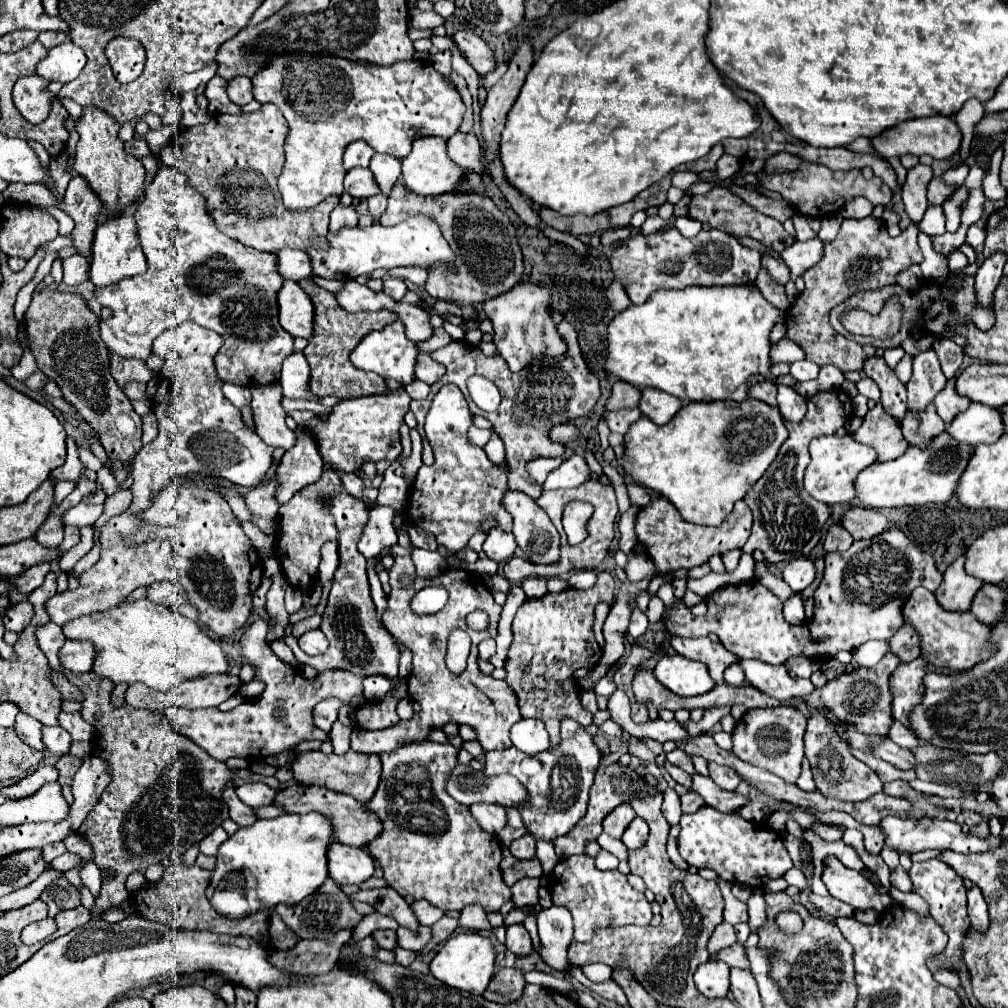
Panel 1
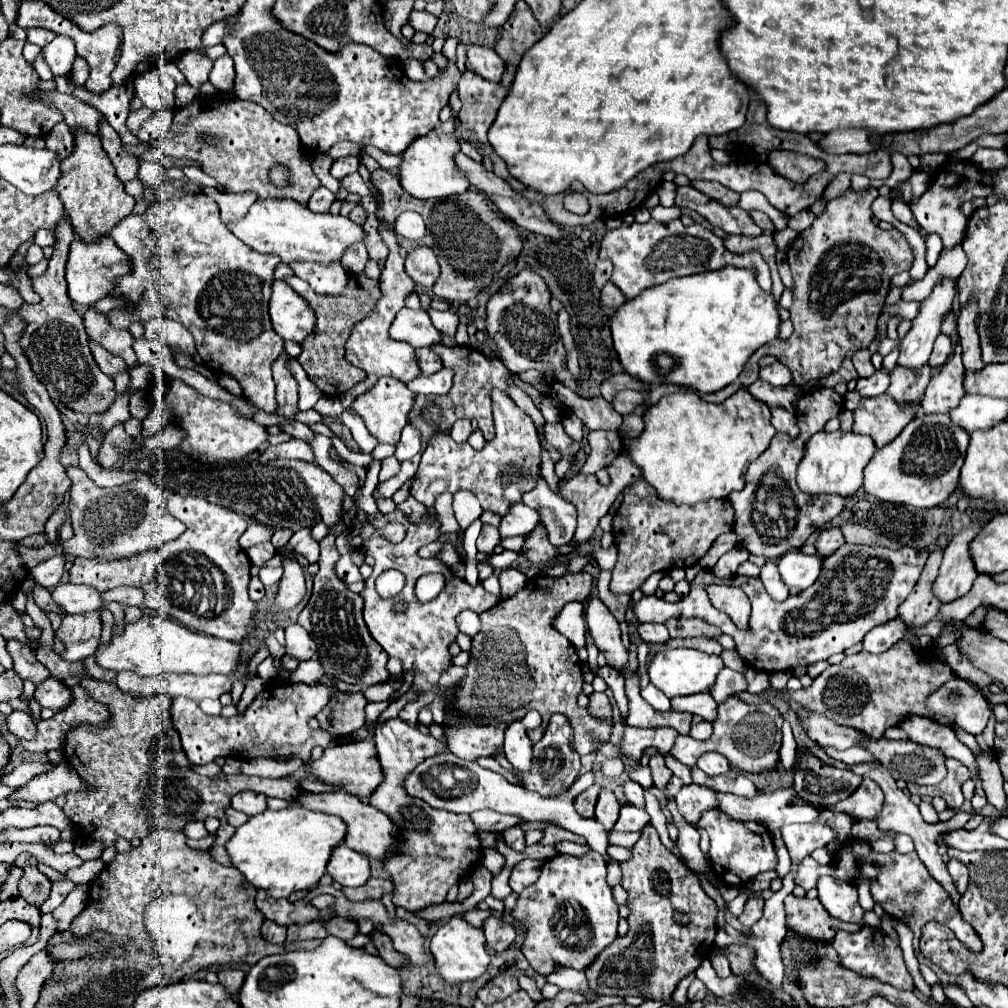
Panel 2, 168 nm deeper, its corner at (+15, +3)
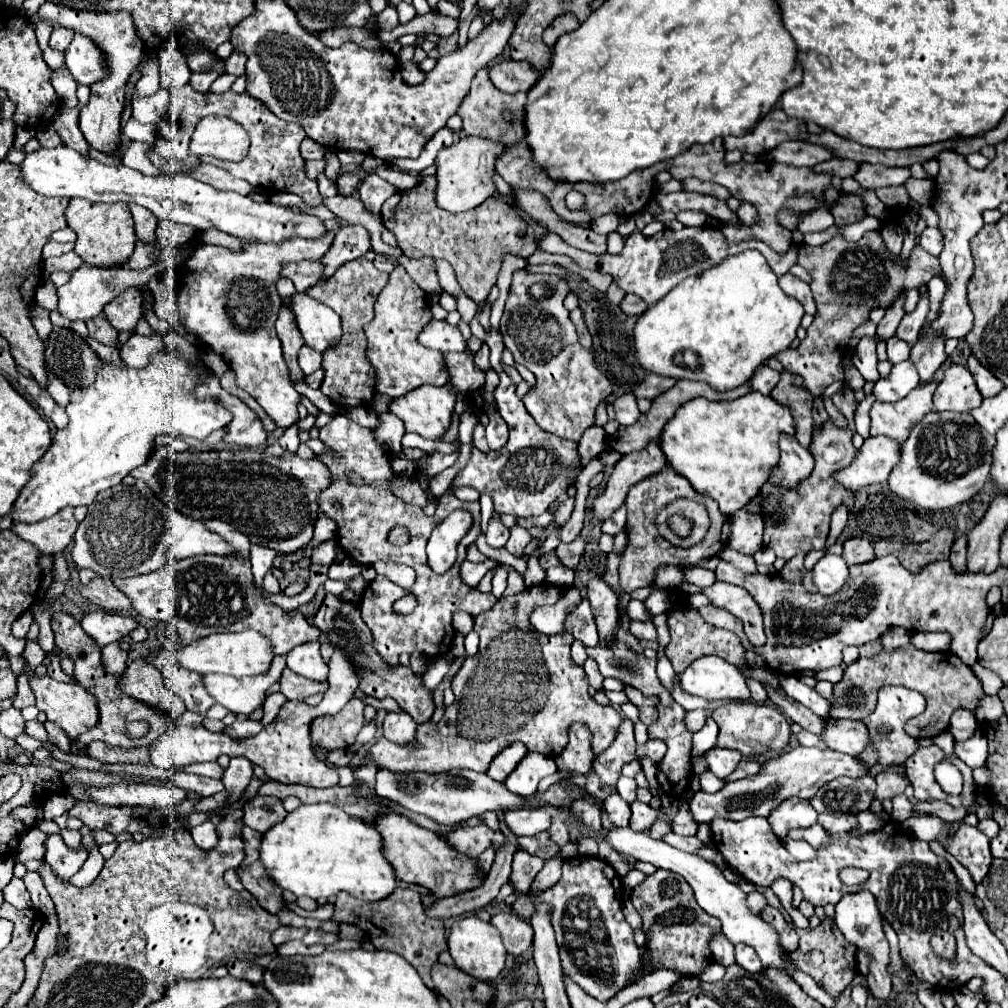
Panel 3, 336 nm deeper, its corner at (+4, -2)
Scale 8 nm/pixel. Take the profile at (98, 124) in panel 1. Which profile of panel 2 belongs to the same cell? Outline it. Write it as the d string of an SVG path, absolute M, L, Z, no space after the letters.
M75 128L73 152L61 162L61 178L57 182L59 198L73 224L73 230L83 240L93 240L99 234L109 234L117 220L123 220L135 206L135 198L127 194L125 184L117 178L115 166L109 162L101 138L89 130Z

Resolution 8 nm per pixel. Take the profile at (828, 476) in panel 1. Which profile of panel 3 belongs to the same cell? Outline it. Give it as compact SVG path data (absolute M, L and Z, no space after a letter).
M870 437L864 441L850 469L836 473L836 479L852 491L874 483L884 483L900 461L900 449L902 445L890 437Z

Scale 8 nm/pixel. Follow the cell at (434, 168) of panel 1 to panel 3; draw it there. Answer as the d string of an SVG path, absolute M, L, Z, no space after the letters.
M464 137L452 143L450 147L442 149L436 157L436 203L446 209L446 211L470 211L478 205L482 205L488 197L496 193L496 183L494 183L494 163L496 159L504 153L504 143L492 141L492 139L482 139L482 137Z

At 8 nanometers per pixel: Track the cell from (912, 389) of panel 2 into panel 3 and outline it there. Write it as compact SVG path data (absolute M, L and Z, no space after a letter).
M932 331L928 337L920 339L910 353L910 361L916 365L920 373L920 381L928 383L936 369L946 361L946 351L944 351L944 335L940 331Z

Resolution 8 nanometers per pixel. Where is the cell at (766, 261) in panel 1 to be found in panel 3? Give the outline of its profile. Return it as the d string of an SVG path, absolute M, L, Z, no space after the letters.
M786 273L786 275L780 277L780 287L782 287L788 295L796 297L796 299L802 303L802 307L804 307L806 313L810 313L810 315L816 313L816 303L814 303L814 299L812 299L812 291L810 291L810 285L808 285L808 283L800 281L800 279L794 277L792 273Z

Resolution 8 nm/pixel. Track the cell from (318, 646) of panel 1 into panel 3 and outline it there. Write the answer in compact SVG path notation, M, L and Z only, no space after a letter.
M304 643L294 647L288 655L286 655L286 665L308 679L314 681L324 681L328 677L328 665L322 661L320 655L320 643Z

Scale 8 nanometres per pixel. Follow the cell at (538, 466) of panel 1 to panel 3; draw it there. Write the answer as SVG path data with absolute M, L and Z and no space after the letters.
M520 269L512 275L512 285L510 285L510 295L506 299L506 307L504 307L504 315L500 321L500 333L504 337L504 345L506 349L514 355L514 359L528 367L534 375L536 375L536 385L534 389L530 389L522 401L524 407L528 409L528 413L534 419L540 419L540 427L552 435L564 437L564 439L572 439L572 441L580 441L582 433L594 425L596 421L596 407L598 403L612 393L612 385L610 379L602 373L602 369L596 365L594 361L594 351L592 349L584 349L578 343L578 335L576 329L568 317L568 311L564 309L562 301L564 297L570 293L568 281L556 275L536 275L530 273L526 269Z

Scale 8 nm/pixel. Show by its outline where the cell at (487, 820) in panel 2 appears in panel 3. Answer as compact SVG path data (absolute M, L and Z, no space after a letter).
M512 809L512 811L506 811L504 821L510 827L510 831L514 831L518 837L548 831L550 825L552 825L550 815L546 811L538 811L538 809Z

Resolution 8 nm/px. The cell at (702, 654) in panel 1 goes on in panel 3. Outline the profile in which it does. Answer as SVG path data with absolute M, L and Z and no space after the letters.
M630 621L630 633L636 639L654 639L656 641L656 629L652 621Z

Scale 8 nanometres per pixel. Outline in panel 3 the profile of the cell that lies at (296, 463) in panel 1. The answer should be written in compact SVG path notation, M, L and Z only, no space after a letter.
M284 301L282 307L280 307L278 319L276 319L276 333L278 333L278 339L282 341L284 361L290 367L292 383L294 383L296 379L302 379L304 377L304 373L298 367L298 361L296 361L298 359L298 351L304 345L304 339L302 339L298 327L296 327L296 319L294 319L292 309L288 307L288 301Z

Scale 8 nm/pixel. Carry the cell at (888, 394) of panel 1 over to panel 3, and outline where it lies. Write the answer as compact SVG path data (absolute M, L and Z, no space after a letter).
M862 337L860 343L854 349L852 355L852 363L856 365L856 369L862 373L862 377L866 381L878 381L878 369L876 369L876 337Z

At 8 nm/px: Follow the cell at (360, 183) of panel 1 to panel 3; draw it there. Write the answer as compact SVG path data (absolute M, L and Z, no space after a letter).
M372 173L372 175L366 175L364 181L362 181L362 185L360 185L360 189L358 189L364 207L374 214L380 213L382 203L384 203L388 197L392 197L396 191L398 191L398 189L396 189L392 183L384 181L382 177L378 177L378 175L374 175L374 173Z

